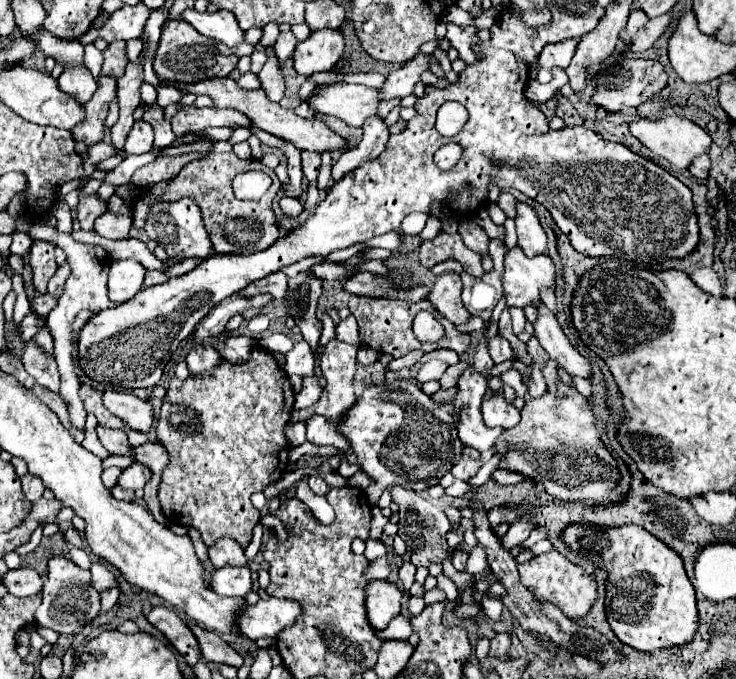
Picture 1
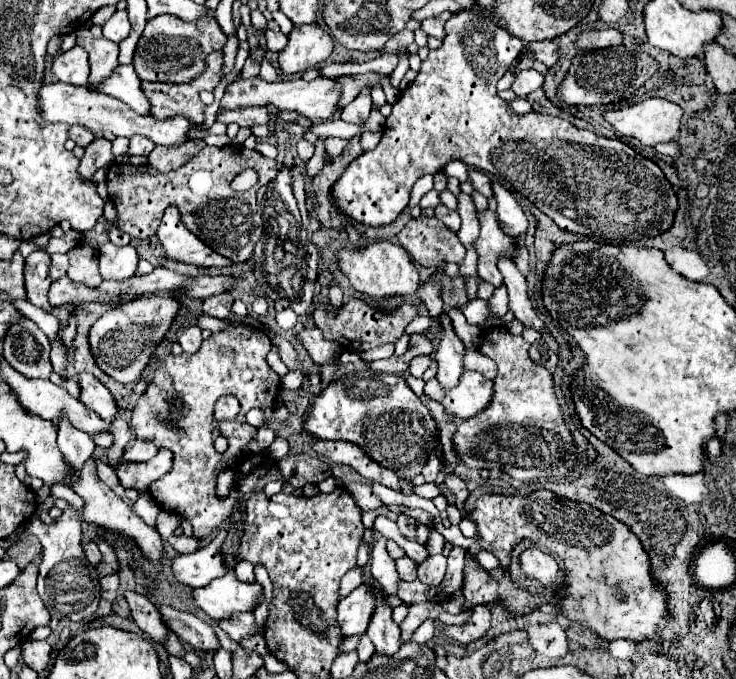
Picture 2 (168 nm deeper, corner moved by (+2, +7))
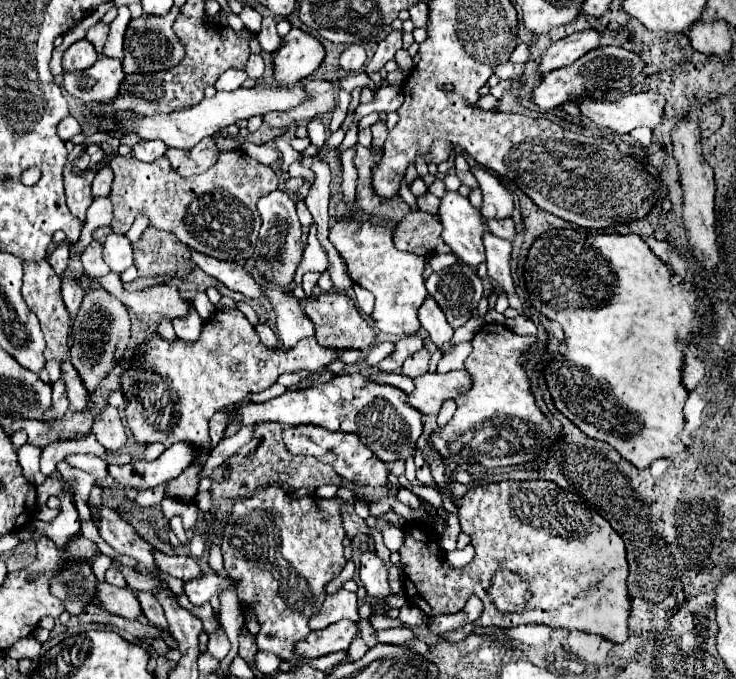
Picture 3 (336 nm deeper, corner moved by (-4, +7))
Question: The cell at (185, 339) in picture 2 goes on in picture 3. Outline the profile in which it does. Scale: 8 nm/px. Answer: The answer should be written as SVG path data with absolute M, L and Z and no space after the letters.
M191 312L187 318L175 318L171 324L173 324L177 336L187 342L195 342L203 328L203 320L199 318L197 312Z

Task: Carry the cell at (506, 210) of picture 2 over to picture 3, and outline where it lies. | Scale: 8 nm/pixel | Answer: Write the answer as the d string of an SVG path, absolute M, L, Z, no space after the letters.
M473 166L473 174L479 180L481 190L483 190L483 206L481 206L483 216L497 218L497 220L511 218L513 210L515 210L513 196L505 190L505 186L499 182L499 178L495 178L495 174L491 174L483 166Z

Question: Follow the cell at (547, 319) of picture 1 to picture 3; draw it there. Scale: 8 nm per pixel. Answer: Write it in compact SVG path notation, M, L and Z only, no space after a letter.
M485 234L485 252L487 252L487 272L489 276L509 294L515 294L515 280L511 276L511 242L501 240L493 234Z

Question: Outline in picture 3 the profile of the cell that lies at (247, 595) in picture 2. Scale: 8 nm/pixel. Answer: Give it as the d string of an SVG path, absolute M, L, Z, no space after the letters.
M211 572L207 576L189 580L185 584L185 594L193 606L203 606L213 596L221 596L221 592L229 590L229 588L237 588L237 580L229 580L229 578L223 578L223 576Z

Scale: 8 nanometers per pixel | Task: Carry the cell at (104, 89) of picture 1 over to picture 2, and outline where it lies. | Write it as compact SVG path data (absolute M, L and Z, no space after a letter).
M87 28L77 30L77 44L89 52L89 62L91 62L89 84L105 80L105 74L109 74L117 66L117 54L119 54L117 44L105 38L95 38Z

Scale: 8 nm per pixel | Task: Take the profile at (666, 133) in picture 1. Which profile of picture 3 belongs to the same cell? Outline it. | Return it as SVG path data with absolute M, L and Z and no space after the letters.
M641 92L629 94L615 102L583 100L579 108L597 126L611 128L617 134L629 134L639 126L655 130L659 128L659 124L663 124L665 96L657 92Z

